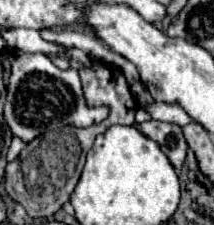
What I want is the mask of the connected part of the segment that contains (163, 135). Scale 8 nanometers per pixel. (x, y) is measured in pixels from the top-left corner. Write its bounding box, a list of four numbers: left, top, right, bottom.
[139,120,187,172]

